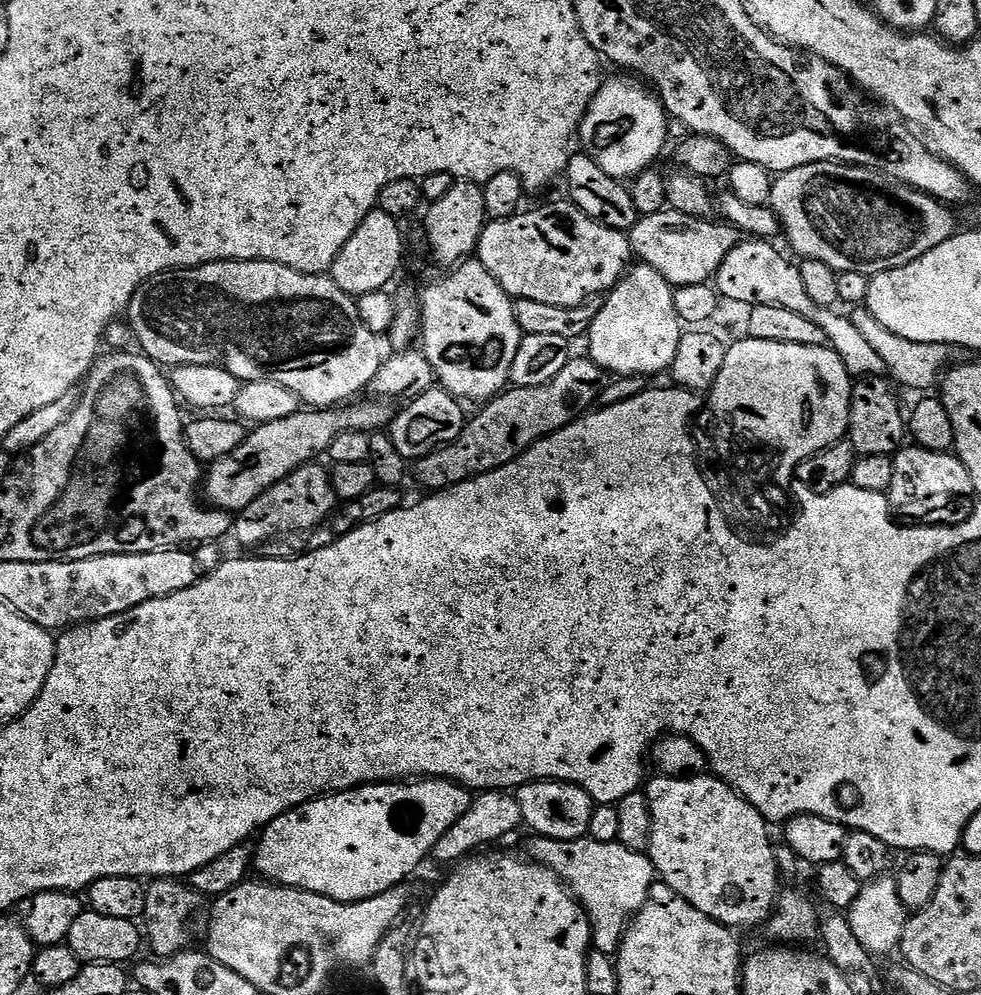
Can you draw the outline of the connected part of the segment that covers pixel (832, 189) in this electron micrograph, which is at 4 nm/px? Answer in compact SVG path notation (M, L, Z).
M839 160L814 162L810 166L798 166L789 172L779 173L772 181L770 207L776 212L776 216L780 220L783 235L785 237L788 235L788 240L792 243L793 250L800 255L800 258L826 262L826 266L830 266L838 274L841 272L857 272L858 274L866 274L871 278L879 272L901 268L918 258L922 258L922 254L930 254L930 250L934 250L934 246L942 246L942 242L946 242L951 236L957 235L958 232L956 220L952 217L953 209L941 202L941 200L937 200L935 196L927 196L924 192L919 192L918 189L912 188L899 180L893 180L891 176L877 169L863 164L841 164Z

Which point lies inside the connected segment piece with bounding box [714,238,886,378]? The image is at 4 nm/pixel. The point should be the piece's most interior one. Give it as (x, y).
(756, 272)

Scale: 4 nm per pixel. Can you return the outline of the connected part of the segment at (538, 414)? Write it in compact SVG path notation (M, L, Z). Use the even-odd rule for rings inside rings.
M589 358L569 360L566 366L562 366L562 374L542 386L509 387L487 401L481 407L484 409L465 423L457 440L415 461L416 476L428 490L443 490L506 466L539 440L554 435L585 415L599 401L605 383L604 369Z

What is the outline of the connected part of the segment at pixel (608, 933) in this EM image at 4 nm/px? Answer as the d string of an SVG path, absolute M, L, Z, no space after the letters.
M591 838L578 840L545 840L533 839L531 859L544 865L570 889L578 903L584 908L584 913L592 923L592 943L595 951L615 957L620 950L620 943L624 941L624 934L629 924L636 919L637 914L652 893L653 884L657 883L658 873L652 865L652 860L643 852L635 852L618 842L598 842Z

